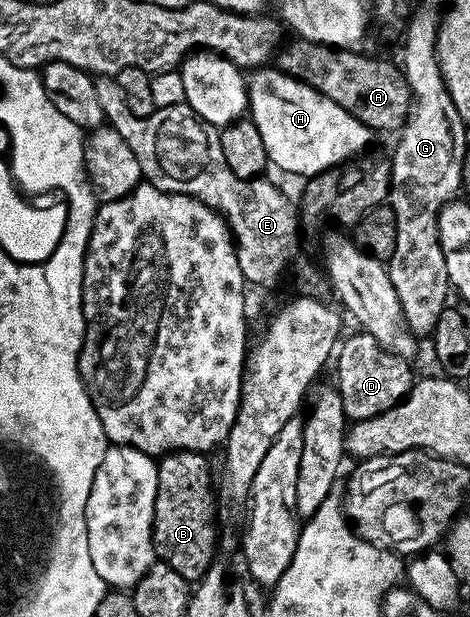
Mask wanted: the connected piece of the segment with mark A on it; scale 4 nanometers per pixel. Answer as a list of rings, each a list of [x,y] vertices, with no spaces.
[[[303,40],[292,41],[294,42],[288,47],[285,45],[275,55],[275,69],[322,92],[322,96],[334,100],[338,108],[346,108],[346,112],[353,114],[359,122],[366,124],[374,132],[396,132],[408,121],[410,91],[408,82],[397,67],[395,70],[388,62],[367,58],[366,55],[359,54],[361,51],[356,48],[323,46]]]

